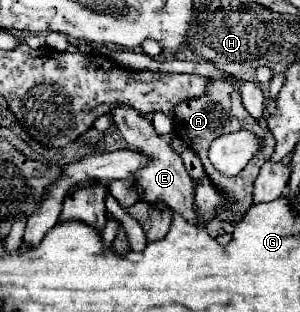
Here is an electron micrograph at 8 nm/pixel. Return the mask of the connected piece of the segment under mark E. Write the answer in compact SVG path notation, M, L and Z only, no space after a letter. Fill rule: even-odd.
M116 106L114 112L112 112L112 118L118 126L118 130L122 132L124 140L130 144L130 146L136 146L140 154L148 156L150 162L140 168L136 172L136 186L138 186L138 192L142 194L144 200L162 200L166 202L174 212L182 214L186 220L194 222L196 220L196 212L194 212L194 190L192 190L192 178L188 176L184 164L182 164L182 158L178 152L174 152L174 148L170 146L170 142L176 138L174 132L166 134L166 136L160 136L156 134L152 122L144 116L140 116L136 110L132 110L130 106Z

